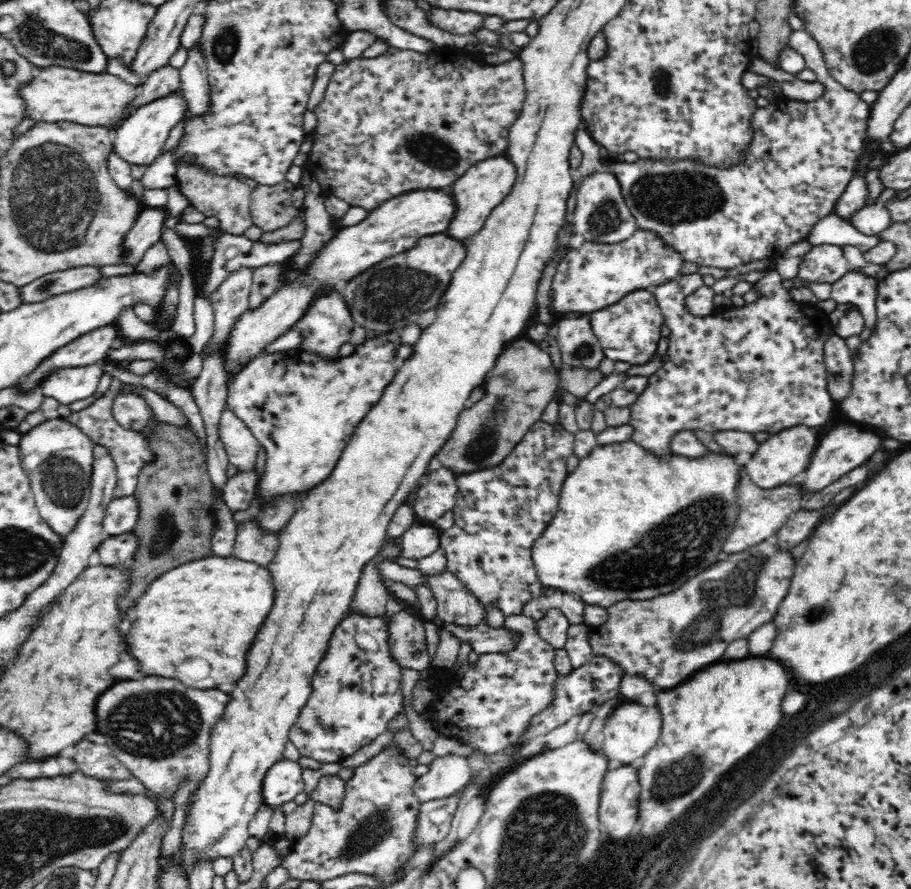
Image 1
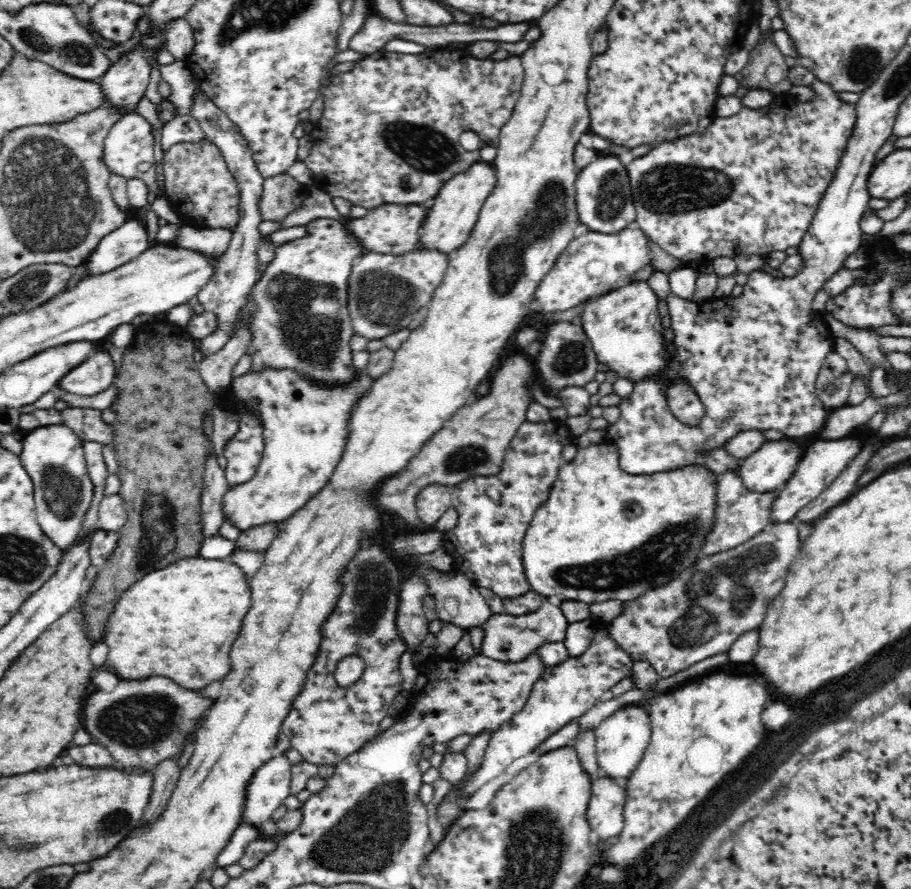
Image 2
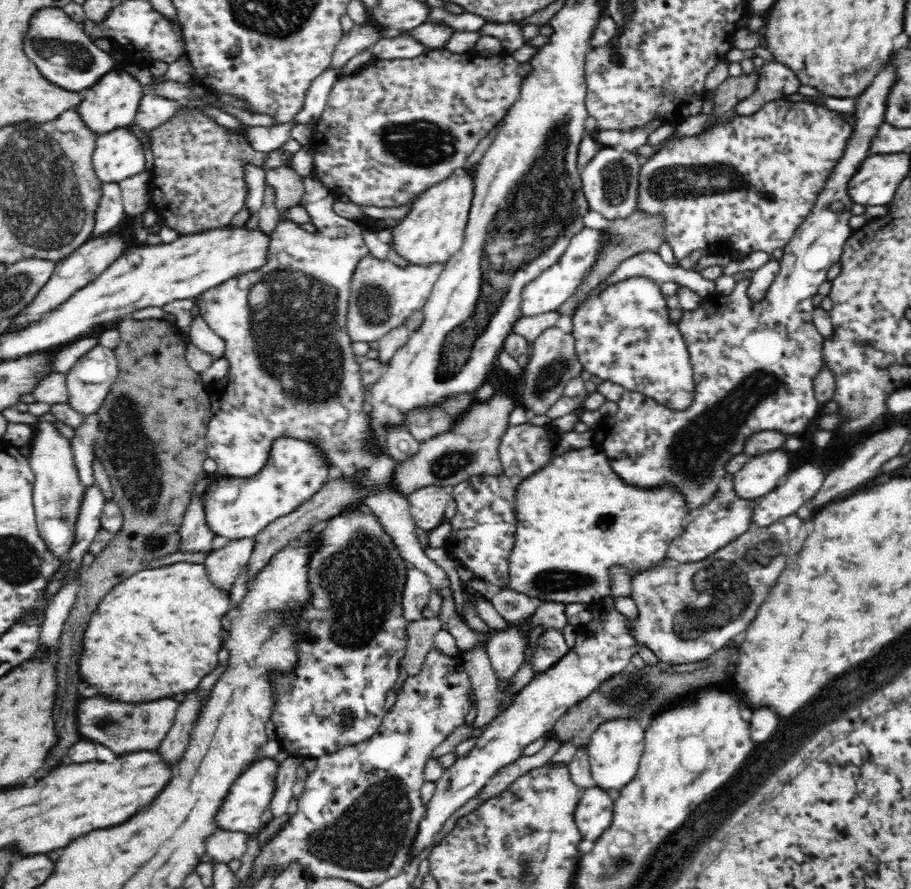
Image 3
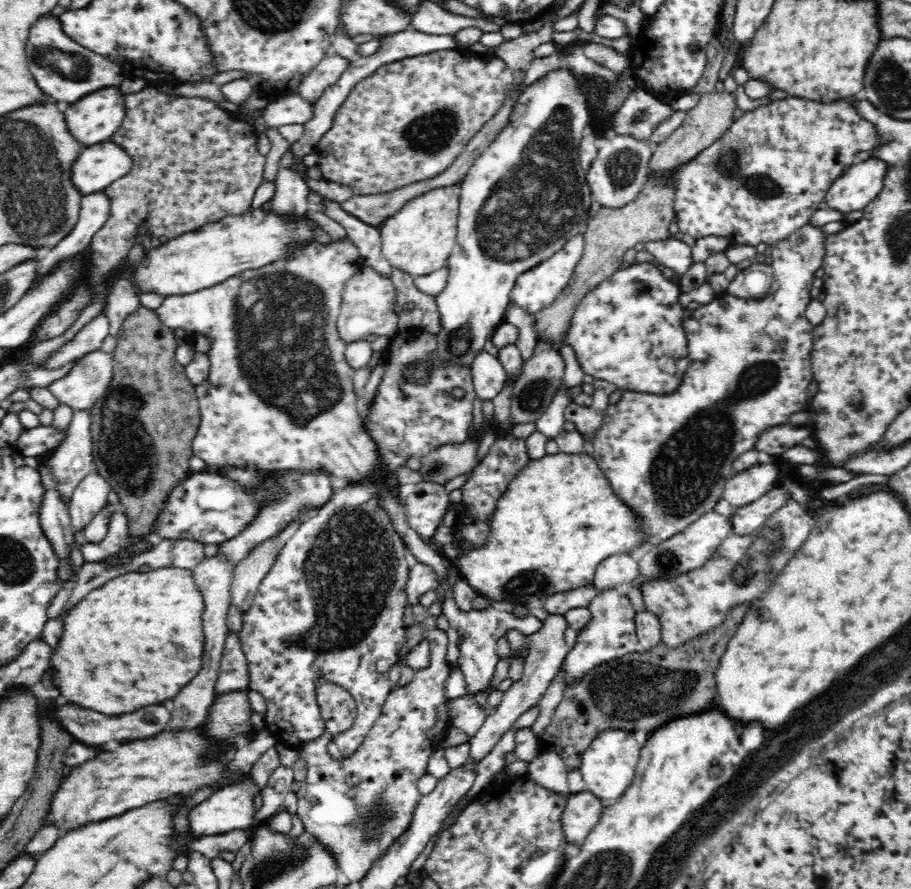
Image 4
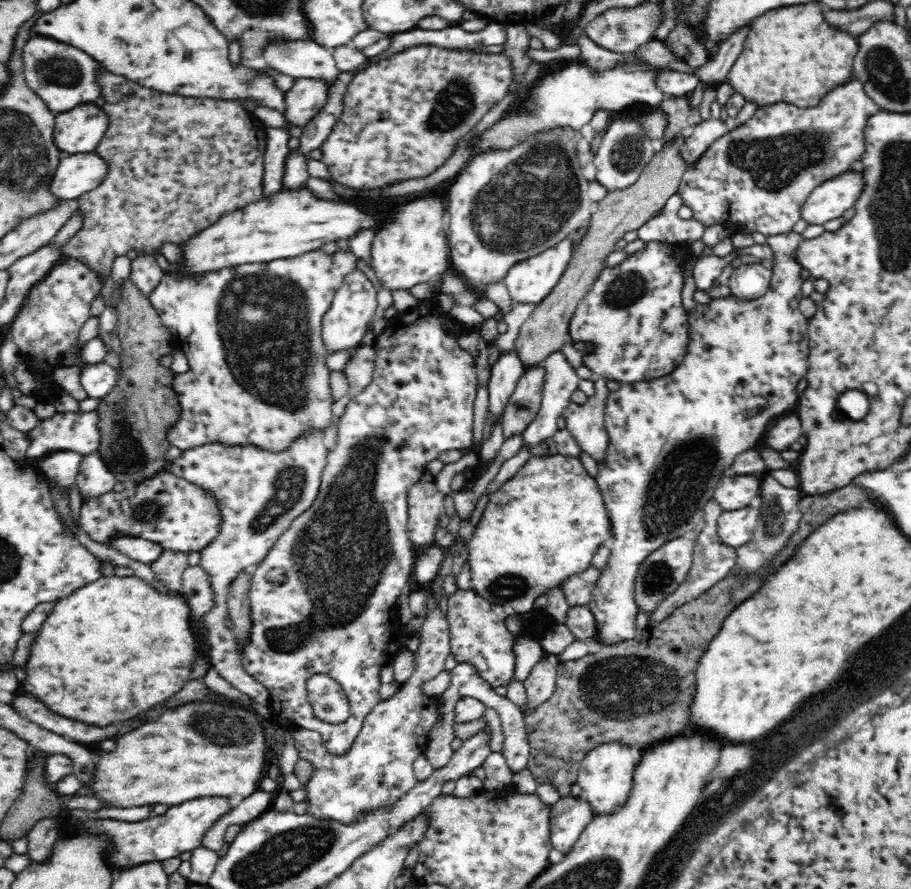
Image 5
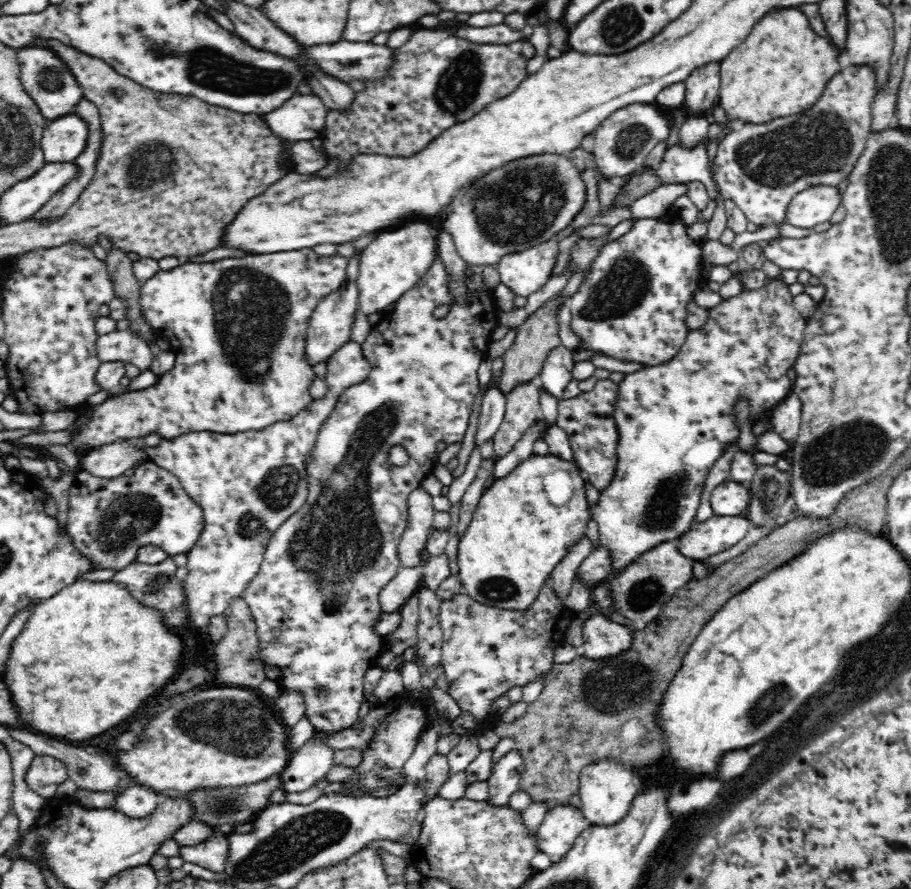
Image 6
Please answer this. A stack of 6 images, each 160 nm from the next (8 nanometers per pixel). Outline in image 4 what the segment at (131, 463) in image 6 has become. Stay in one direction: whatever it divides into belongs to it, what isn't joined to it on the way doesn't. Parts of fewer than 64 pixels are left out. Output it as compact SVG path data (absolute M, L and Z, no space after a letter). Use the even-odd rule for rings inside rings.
M96 471L81 480L69 502L71 525L75 532L83 531L104 510L110 491L108 482Z

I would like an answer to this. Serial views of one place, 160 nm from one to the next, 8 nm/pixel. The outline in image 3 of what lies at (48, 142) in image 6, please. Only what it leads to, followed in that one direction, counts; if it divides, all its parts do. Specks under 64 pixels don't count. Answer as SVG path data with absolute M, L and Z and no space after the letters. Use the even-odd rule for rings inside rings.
M116 66L108 74L104 74L94 86L82 92L84 100L77 106L77 111L90 130L100 135L106 134L114 128L132 125L141 96L146 92L145 86L133 74Z

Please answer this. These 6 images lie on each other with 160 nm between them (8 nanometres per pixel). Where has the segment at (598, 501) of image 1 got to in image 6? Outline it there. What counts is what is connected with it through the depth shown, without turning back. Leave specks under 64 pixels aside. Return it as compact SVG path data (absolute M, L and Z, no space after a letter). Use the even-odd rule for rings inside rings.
M554 454L550 456L532 456L523 460L510 474L499 478L497 481L488 489L483 492L481 499L479 500L478 506L474 518L470 521L466 532L462 535L459 541L458 547L458 564L459 573L456 575L462 583L465 593L469 594L474 600L485 604L486 606L492 606L494 608L508 609L508 610L519 610L525 611L530 608L530 605L536 600L538 593L541 591L540 588L545 588L550 581L550 576L553 570L557 567L558 563L564 560L564 557L569 555L569 550L575 547L584 537L586 537L587 530L590 528L589 520L593 518L593 505L589 504L589 499L586 496L585 489L585 477L580 472L579 467L572 463L572 461L564 460L560 456ZM558 472L566 472L570 478L572 478L572 494L569 500L566 502L566 486L548 486L550 478L554 480L558 476Z

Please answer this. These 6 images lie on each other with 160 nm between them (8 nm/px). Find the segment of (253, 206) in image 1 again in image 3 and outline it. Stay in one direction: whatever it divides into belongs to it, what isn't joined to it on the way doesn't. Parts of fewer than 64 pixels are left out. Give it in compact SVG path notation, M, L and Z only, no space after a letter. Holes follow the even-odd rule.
M290 166L266 169L265 184L274 191L274 205L280 212L301 204L303 177Z

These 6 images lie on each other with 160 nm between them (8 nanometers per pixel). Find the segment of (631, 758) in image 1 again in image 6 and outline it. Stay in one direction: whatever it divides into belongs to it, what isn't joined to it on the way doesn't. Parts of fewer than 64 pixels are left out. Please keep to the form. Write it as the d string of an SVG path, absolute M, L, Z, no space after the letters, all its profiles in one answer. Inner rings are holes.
M598 758L581 770L578 793L582 801L579 809L591 824L616 824L628 814L632 801L638 794L638 772L616 758Z

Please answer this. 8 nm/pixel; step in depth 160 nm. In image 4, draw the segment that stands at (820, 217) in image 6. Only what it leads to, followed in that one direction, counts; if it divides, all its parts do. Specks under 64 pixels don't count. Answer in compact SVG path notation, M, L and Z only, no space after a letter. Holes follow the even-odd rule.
M875 156L849 166L832 183L824 201L838 212L863 210L881 193L888 171L888 163Z

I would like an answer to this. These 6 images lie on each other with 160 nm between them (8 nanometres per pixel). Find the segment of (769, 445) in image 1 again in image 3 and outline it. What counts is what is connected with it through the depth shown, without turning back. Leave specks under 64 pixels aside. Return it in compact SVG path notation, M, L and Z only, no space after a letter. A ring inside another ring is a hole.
M770 450L750 458L738 472L735 472L734 490L740 498L757 500L772 492L781 484L790 470L790 458L784 450Z

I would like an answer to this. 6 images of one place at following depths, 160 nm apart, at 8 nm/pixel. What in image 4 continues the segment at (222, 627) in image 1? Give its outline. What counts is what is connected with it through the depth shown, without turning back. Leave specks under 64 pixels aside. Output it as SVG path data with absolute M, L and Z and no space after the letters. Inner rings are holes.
M176 566L152 569L147 572L128 572L114 577L98 589L89 592L84 600L73 606L64 623L64 632L60 642L51 654L51 668L56 668L56 686L60 688L62 696L72 700L72 704L80 704L90 710L98 710L102 714L126 714L134 712L148 704L169 703L184 688L202 668L202 655L204 654L204 632L202 632L202 613L205 609L204 595L196 586L193 571Z

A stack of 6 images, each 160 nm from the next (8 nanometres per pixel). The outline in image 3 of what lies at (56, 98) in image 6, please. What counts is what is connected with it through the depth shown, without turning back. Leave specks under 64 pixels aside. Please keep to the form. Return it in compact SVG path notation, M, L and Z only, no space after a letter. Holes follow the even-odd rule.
M56 7L36 10L24 35L23 51L50 82L72 92L83 92L94 86L104 74L117 66L109 53L92 43L81 24L72 21L63 9Z

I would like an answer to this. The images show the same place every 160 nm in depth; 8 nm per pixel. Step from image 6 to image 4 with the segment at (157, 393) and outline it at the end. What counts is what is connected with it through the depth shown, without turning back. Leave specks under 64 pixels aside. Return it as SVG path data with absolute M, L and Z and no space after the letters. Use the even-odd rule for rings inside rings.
M347 237L326 245L315 240L303 241L298 247L289 249L283 260L258 270L242 272L194 294L166 297L155 313L168 328L184 328L190 330L192 336L201 332L212 341L211 349L207 352L211 362L210 375L204 384L195 386L201 423L193 438L193 454L205 460L213 470L224 467L252 467L267 472L322 469L330 473L337 484L376 483L376 499L390 516L390 523L405 542L406 550L418 563L428 565L436 573L435 590L441 614L460 636L460 655L456 667L464 674L469 694L474 695L490 686L499 661L496 654L498 638L510 628L529 635L540 630L543 623L531 615L518 619L506 606L489 605L488 608L468 612L460 610L449 582L449 572L442 563L445 555L410 528L405 506L399 499L399 484L394 476L383 470L377 442L365 427L363 407L354 386L356 370L347 361L345 350L348 342L340 338L337 327L343 290L362 264L358 247ZM40 426L25 429L14 443L22 456L42 458L50 454L64 440L65 432L60 432L50 426Z

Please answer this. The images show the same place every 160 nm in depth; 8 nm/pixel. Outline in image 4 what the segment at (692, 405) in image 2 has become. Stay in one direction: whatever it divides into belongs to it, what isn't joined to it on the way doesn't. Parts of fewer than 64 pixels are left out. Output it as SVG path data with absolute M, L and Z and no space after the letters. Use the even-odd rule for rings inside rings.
M636 264L618 270L610 279L592 289L576 308L564 343L570 345L585 375L604 380L624 391L669 395L678 390L690 364L686 331L682 326L678 284L668 282L656 266Z

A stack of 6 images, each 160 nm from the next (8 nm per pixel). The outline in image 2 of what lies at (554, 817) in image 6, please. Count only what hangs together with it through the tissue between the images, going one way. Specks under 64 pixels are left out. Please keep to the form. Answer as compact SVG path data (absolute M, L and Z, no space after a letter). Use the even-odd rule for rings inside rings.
M609 776L593 780L587 819L600 838L619 836L624 828L625 782Z

